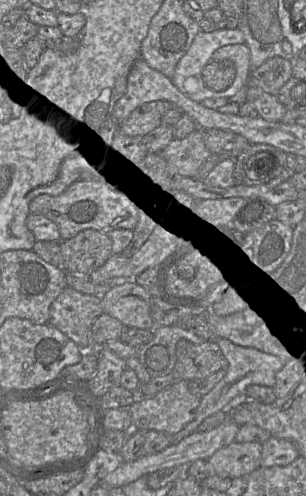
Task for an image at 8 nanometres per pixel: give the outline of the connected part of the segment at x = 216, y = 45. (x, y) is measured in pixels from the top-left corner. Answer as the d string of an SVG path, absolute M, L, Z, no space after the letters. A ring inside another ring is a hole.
M238 27L233 30L218 29L210 33L200 30L187 52L178 61L171 78L172 83L183 95L198 103L217 97L217 91L209 89L203 83L202 70L211 62L212 54L217 49L244 43L244 34Z

